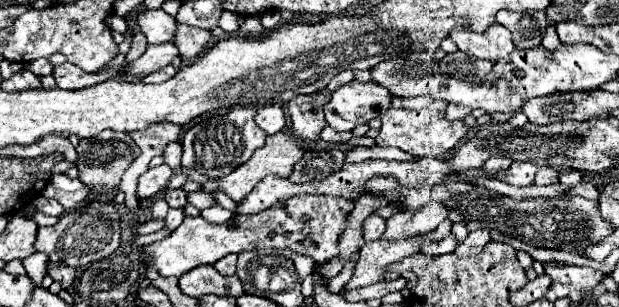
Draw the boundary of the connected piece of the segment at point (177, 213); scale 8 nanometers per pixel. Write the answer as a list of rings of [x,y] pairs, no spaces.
[[[171,208],[171,210],[167,212],[167,216],[165,216],[167,228],[169,228],[169,230],[175,230],[175,228],[177,228],[177,226],[183,222],[183,218],[185,218],[183,208]]]

